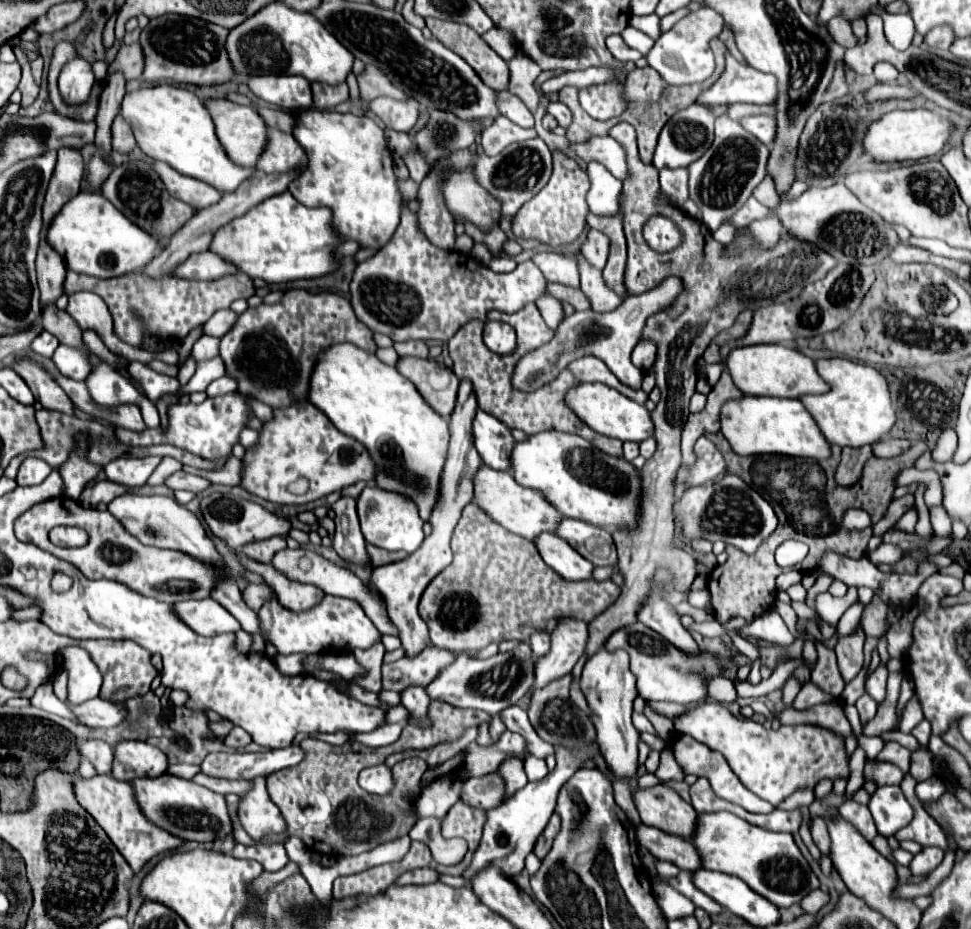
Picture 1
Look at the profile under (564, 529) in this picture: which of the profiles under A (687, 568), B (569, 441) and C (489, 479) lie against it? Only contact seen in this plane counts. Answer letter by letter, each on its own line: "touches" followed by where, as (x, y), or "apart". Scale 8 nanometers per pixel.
A: touches (615, 547)
B: touches (588, 523)
C: touches (557, 524)

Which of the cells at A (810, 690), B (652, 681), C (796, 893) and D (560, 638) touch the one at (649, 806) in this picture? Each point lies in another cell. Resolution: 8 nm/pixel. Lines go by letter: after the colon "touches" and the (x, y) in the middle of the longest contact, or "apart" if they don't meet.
A: apart
B: apart
C: touches (696, 827)
D: apart

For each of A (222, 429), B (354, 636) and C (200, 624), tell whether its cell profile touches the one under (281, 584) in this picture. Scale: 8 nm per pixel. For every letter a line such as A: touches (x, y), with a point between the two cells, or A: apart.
A: apart
B: touches (295, 610)
C: apart

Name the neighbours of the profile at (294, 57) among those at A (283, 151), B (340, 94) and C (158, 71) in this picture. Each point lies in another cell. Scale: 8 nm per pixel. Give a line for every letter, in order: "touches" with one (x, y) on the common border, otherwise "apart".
A: apart
B: touches (327, 83)
C: touches (229, 56)

